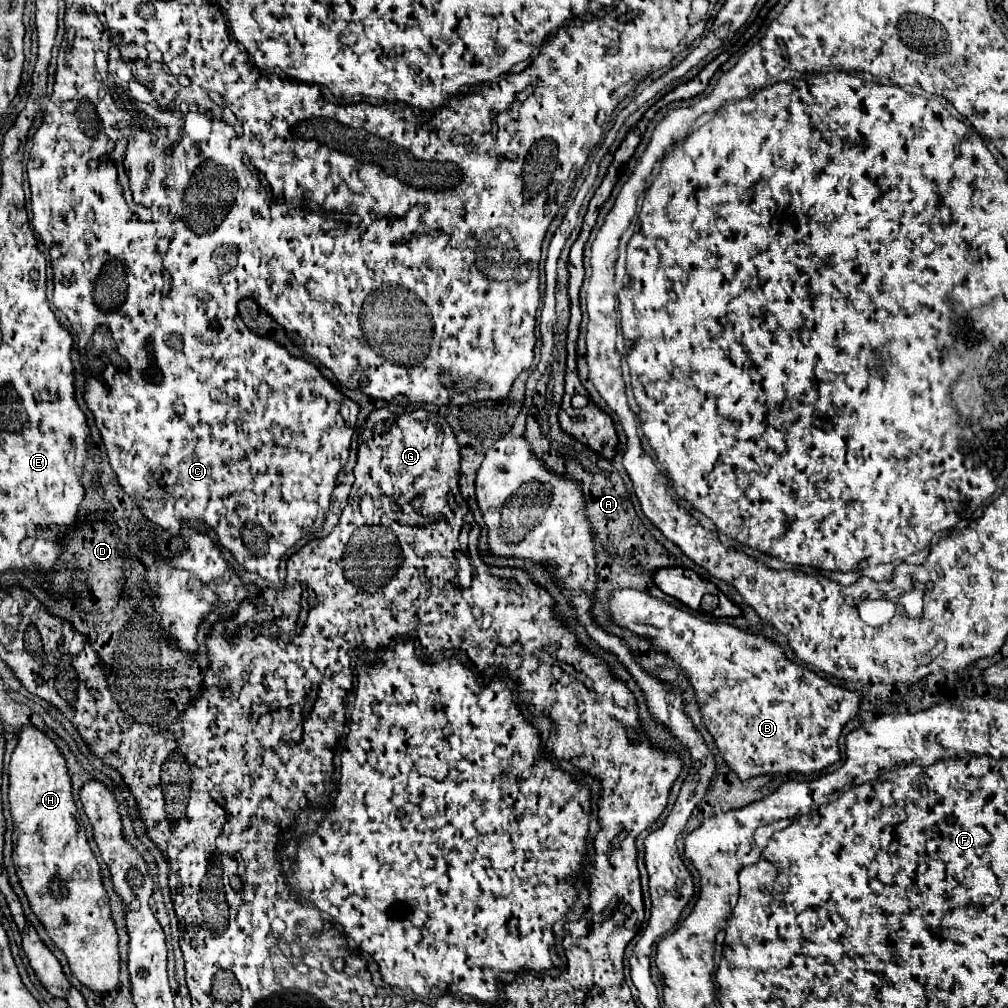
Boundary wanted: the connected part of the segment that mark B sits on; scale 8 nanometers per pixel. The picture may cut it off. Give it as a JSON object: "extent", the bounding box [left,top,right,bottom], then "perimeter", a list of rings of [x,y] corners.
{"extent":[607,589,863,779],"perimeter":[[[637,589],[613,591],[607,605],[617,625],[625,625],[637,635],[647,635],[653,649],[669,653],[669,657],[681,667],[681,671],[687,673],[697,693],[707,729],[715,737],[727,765],[741,779],[791,771],[809,775],[839,761],[839,733],[843,731],[843,725],[847,721],[857,717],[863,699],[861,691],[849,691],[825,677],[815,675],[811,669],[797,665],[795,661],[787,659],[781,645],[763,635],[751,635],[729,623],[703,621],[683,609],[669,605],[667,601],[659,601]]]}

